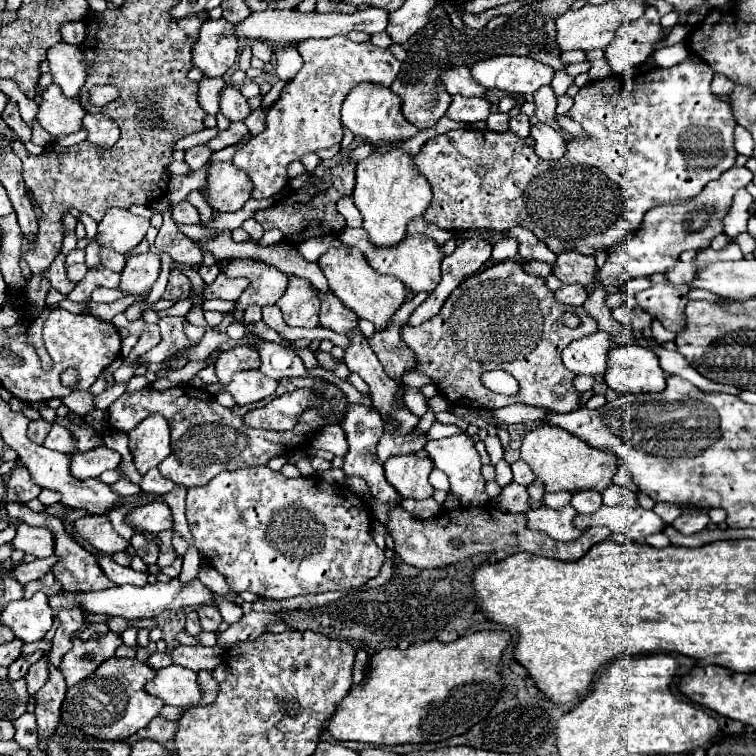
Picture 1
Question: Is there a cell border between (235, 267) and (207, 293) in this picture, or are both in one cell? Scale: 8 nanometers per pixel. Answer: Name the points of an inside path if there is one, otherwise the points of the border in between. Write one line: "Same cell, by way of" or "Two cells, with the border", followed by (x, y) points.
Two cells, with the border (221, 273), (224, 274), (226, 278), (247, 278), (250, 281), (250, 285), (243, 293), (244, 296)

